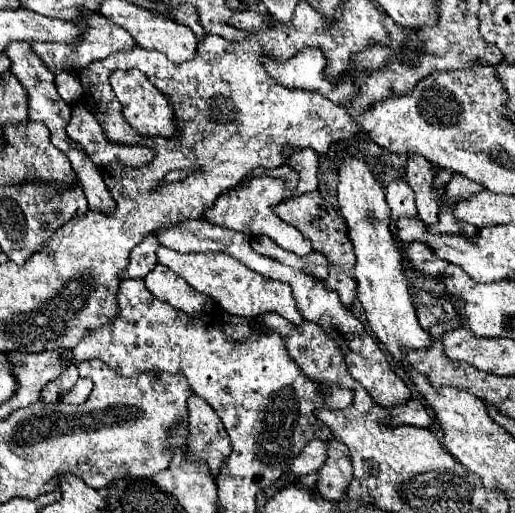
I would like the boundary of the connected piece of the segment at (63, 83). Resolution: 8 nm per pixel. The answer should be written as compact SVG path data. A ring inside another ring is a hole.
M58 72L56 74L56 86L58 86L58 94L62 96L64 102L72 104L82 96L82 86L78 76L68 74L68 72Z

